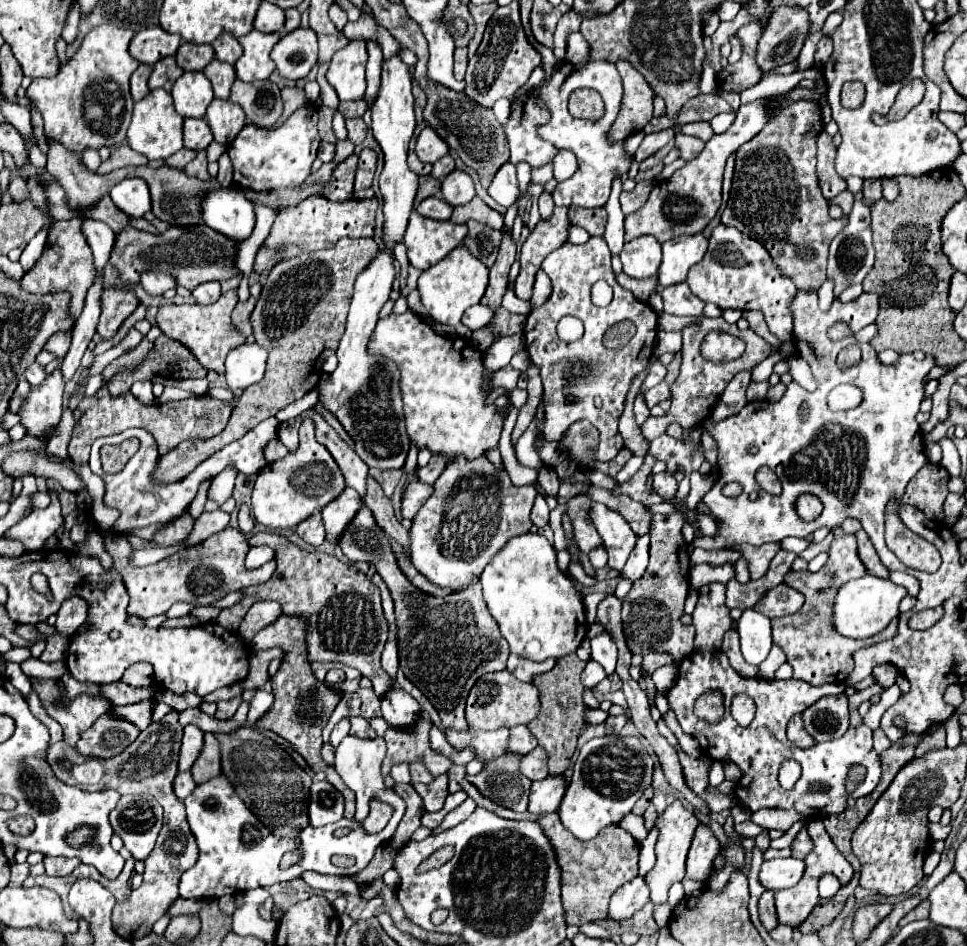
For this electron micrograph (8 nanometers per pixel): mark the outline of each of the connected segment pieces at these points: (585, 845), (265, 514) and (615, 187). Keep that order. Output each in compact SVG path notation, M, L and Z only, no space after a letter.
M557 813L541 815L539 825L543 827L545 835L551 839L557 861L561 867L561 897L565 907L567 925L583 925L597 919L607 919L607 907L611 895L627 881L637 877L637 857L639 857L639 845L629 837L627 831L623 831L619 825L609 825L599 833L599 837L591 841L579 841L573 837L563 825Z
M303 419L299 429L299 449L275 463L265 465L253 487L251 511L255 519L271 529L291 529L311 513L323 509L345 487L345 479L331 453L315 441L315 425Z
M616 177L612 183L611 197L605 205L609 219L607 219L605 233L603 233L603 237L605 237L613 255L619 255L621 249L623 249L623 233L625 233L623 231L623 219L625 219L625 215L623 215L621 205L619 205L621 191L623 191L621 178Z

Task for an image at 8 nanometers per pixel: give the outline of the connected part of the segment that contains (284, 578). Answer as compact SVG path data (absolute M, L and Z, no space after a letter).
M257 533L249 537L249 545L269 545L275 549L277 571L273 573L271 581L245 589L247 599L237 603L235 607L223 609L219 613L219 625L237 631L241 619L249 611L255 601L271 599L281 603L285 615L303 615L309 619L307 631L307 647L309 647L309 661L337 661L361 671L373 681L373 691L381 699L387 691L395 685L379 663L383 645L387 641L389 623L381 609L381 595L379 587L371 583L367 575L363 575L355 565L341 563L337 557L327 555L323 551L305 551L293 543L289 543L283 535L277 533Z

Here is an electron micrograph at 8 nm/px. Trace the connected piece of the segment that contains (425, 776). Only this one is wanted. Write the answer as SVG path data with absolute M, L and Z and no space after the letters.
M417 761L417 763L410 765L410 773L411 781L413 781L413 783L417 783L417 781L421 781L421 783L429 783L429 781L433 781L433 775L425 769L425 765L423 765L421 761Z

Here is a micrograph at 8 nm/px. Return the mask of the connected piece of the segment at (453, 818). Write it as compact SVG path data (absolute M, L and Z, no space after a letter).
M465 799L457 809L453 809L451 813L447 813L445 815L445 819L441 821L441 825L439 827L435 827L433 831L431 831L431 835L435 835L435 833L441 833L441 829L451 829L451 827L455 827L455 825L459 825L461 821L465 821L471 813L475 811L475 801L473 799Z

